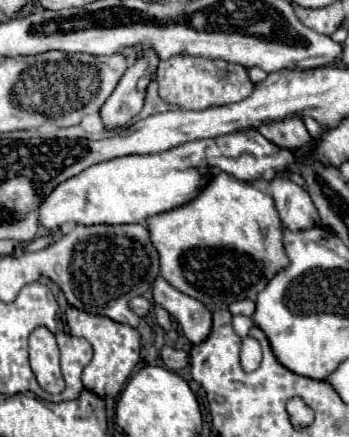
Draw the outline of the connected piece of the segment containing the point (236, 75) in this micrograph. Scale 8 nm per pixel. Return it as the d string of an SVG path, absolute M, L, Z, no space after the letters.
M173 56L169 60L159 62L157 82L159 82L159 96L165 102L177 104L185 110L205 110L211 106L241 102L253 92L253 82L247 76L247 68L225 60L207 60L191 56Z

